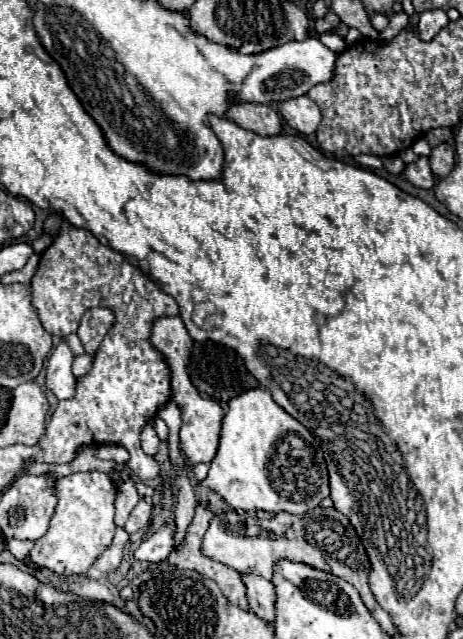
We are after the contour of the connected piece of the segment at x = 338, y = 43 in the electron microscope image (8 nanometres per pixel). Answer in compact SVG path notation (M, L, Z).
M335 29L325 31L323 35L319 35L319 39L321 39L321 43L323 43L323 45L327 45L329 49L333 49L333 51L337 51L337 53L345 51L345 47L347 47L345 39L343 39L341 35L337 35L337 33L335 33Z

